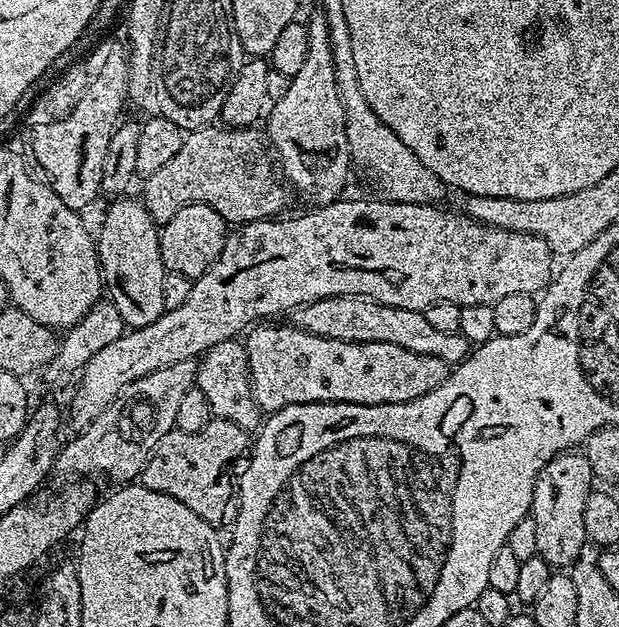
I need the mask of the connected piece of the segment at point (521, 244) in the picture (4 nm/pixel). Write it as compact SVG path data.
M341 197L335 203L313 206L308 209L312 211L306 212L305 215L296 215L293 219L284 219L285 217L259 219L253 223L239 224L235 229L229 230L226 241L222 245L222 253L218 253L214 265L210 265L210 269L206 269L206 273L202 273L194 280L190 289L190 297L186 297L186 301L182 305L178 305L178 309L165 311L163 315L158 317L158 321L145 327L133 327L125 330L124 335L118 337L118 341L110 341L110 345L98 349L98 353L94 353L94 357L90 357L90 361L85 365L83 371L79 372L80 384L77 385L76 392L72 395L72 408L66 411L67 418L68 415L72 418L72 423L76 429L86 428L109 407L114 401L114 397L118 397L118 393L122 393L122 389L126 389L126 385L130 385L130 381L138 381L138 377L146 377L146 373L154 373L154 369L166 369L166 365L178 365L178 361L203 356L205 351L218 345L218 341L237 338L241 334L240 330L243 332L245 329L251 328L261 317L276 317L272 315L280 315L283 311L284 314L291 312L293 307L301 307L327 295L364 295L367 299L376 299L379 303L386 305L394 305L411 311L423 311L424 308L434 305L434 301L454 301L459 307L465 307L466 305L482 305L483 303L493 304L502 297L510 297L510 293L526 293L527 295L540 293L554 278L554 266L552 267L554 252L548 248L542 237L534 237L526 233L507 231L497 227L487 227L484 223L474 222L463 213L455 215L452 211L443 211L443 206L440 205L393 203L380 197L377 199L348 198Z

